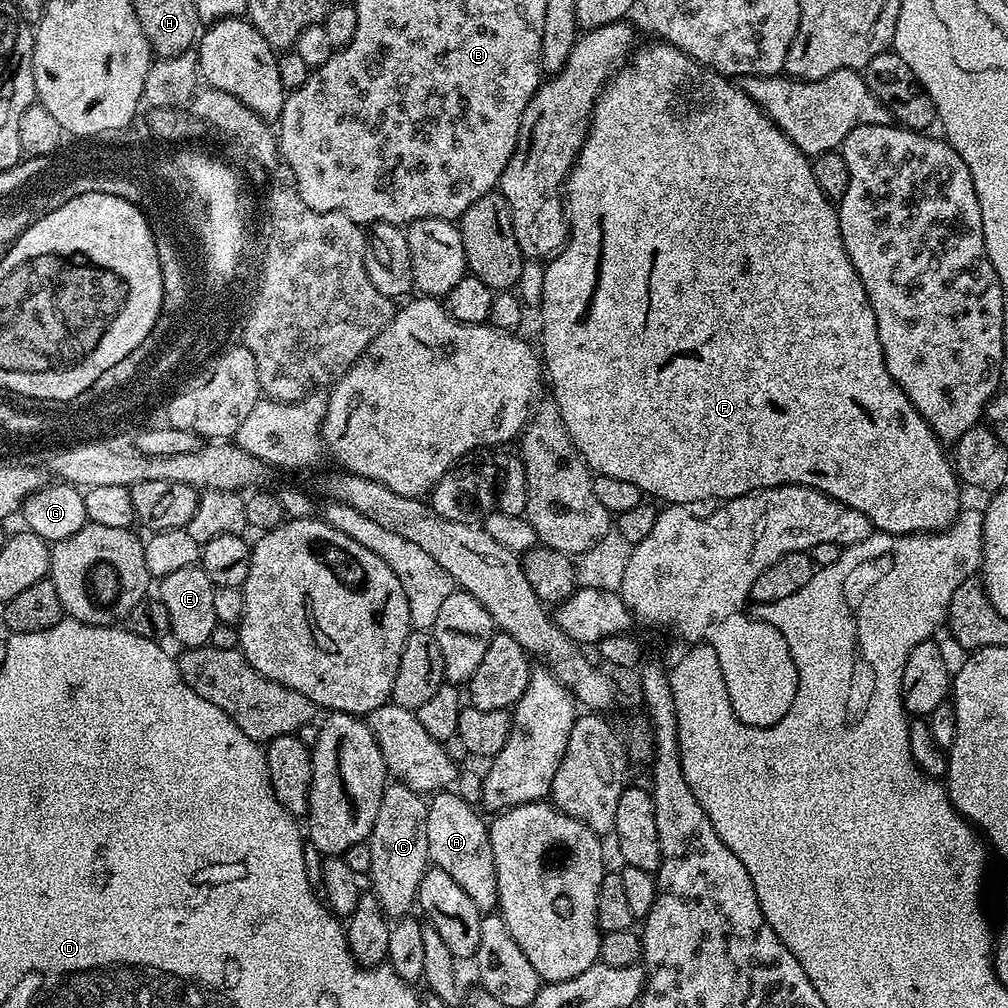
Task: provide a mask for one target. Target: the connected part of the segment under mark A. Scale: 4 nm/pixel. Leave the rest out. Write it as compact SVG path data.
M441 790L427 801L426 842L428 843L428 858L435 867L446 870L458 886L474 901L474 906L482 914L488 914L498 905L498 874L494 870L494 854L490 850L490 834L486 820L476 813L477 809L466 803L455 790Z

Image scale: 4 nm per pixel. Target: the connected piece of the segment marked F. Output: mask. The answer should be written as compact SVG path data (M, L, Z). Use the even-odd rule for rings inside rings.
M655 43L648 44L645 48L643 46L637 47L631 53L630 62L625 63L624 67L619 69L600 91L600 97L596 100L592 111L592 124L588 127L588 137L584 139L584 145L580 148L580 153L577 154L566 181L566 219L570 229L568 242L543 265L543 268L545 267L544 277L540 280L540 328L544 331L542 368L546 373L547 383L548 380L552 383L552 396L556 399L554 407L559 412L570 438L576 443L576 448L595 475L623 478L625 482L634 482L634 486L638 486L638 490L645 497L656 502L663 502L665 505L690 504L696 506L699 505L699 500L723 502L756 492L759 488L801 484L807 488L816 488L830 498L866 514L873 529L888 532L892 536L909 536L911 532L944 531L960 515L962 507L962 501L960 501L961 481L957 477L949 453L948 456L944 453L945 445L933 434L932 428L924 421L920 411L908 401L906 394L896 385L886 366L884 351L878 338L874 310L870 306L866 290L854 270L854 262L850 262L850 254L846 254L846 246L842 242L840 214L837 205L829 200L826 194L822 194L822 186L818 186L818 182L814 178L812 160L805 156L802 150L798 150L798 146L794 146L794 142L748 97L747 91L741 85L740 88L736 85L739 83L733 82L729 77L715 72L704 64L699 64L697 60L690 58L672 44Z

